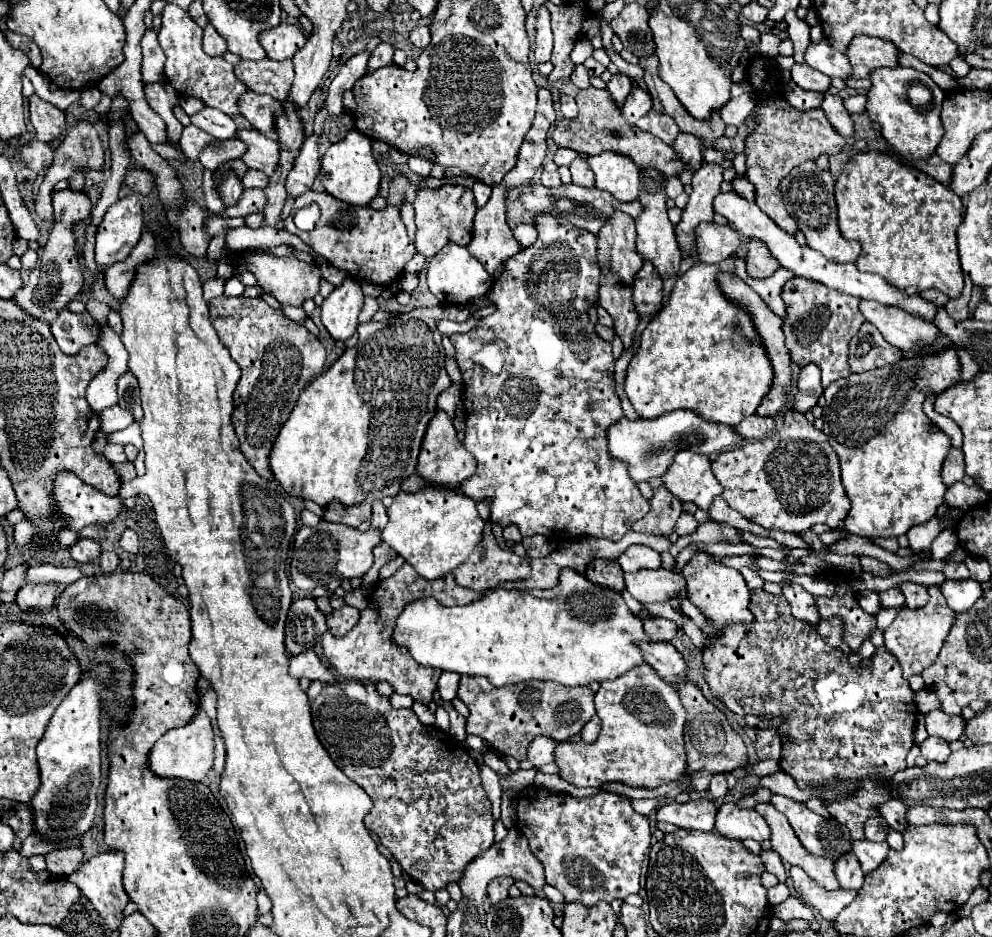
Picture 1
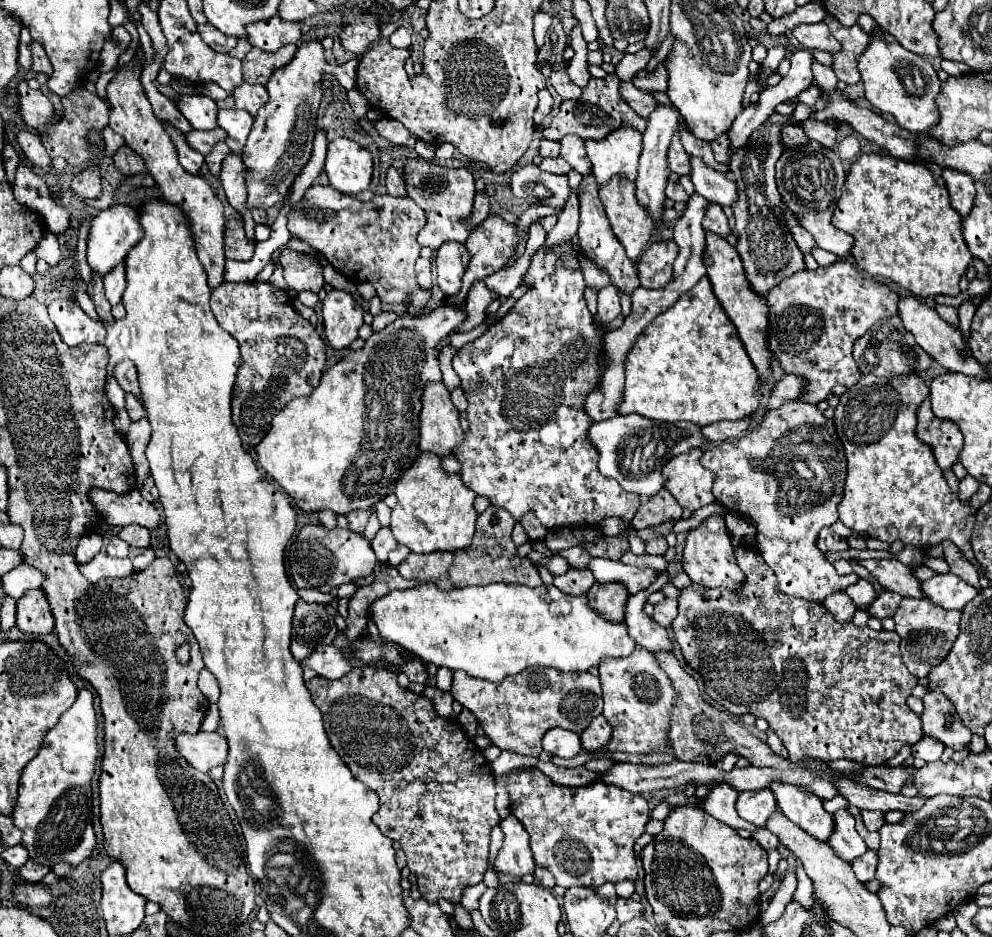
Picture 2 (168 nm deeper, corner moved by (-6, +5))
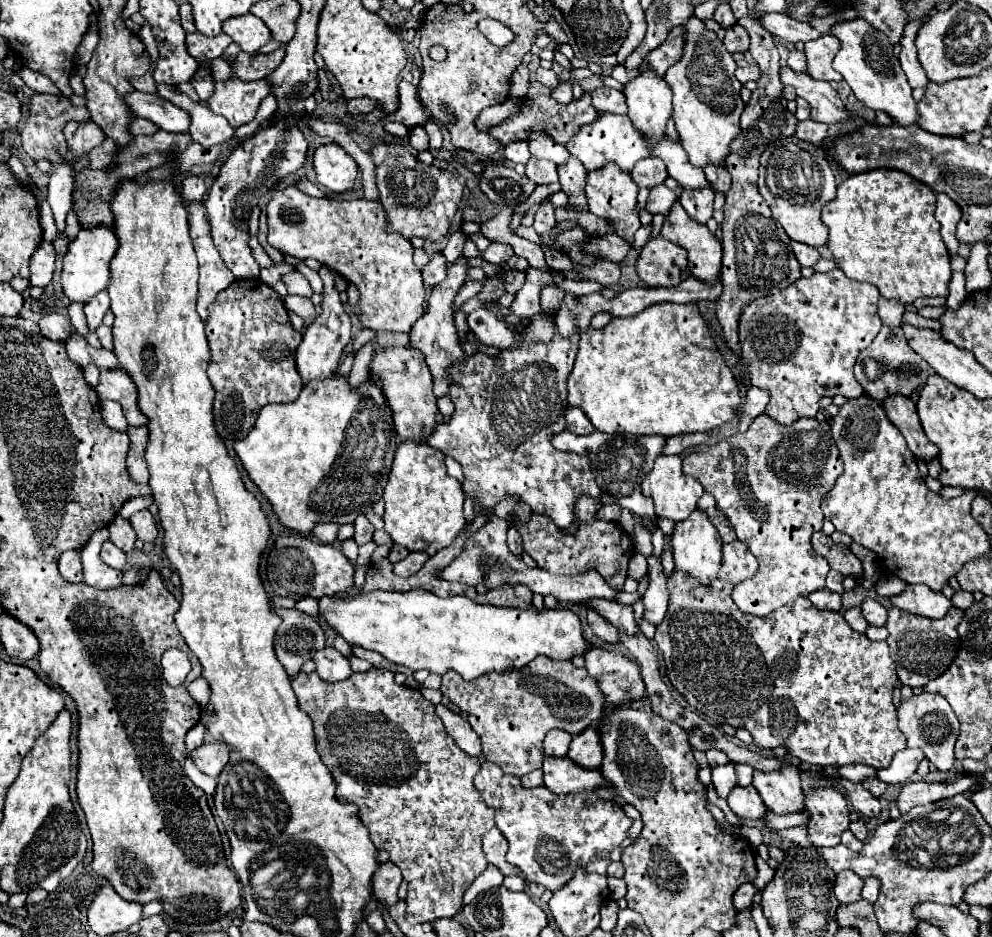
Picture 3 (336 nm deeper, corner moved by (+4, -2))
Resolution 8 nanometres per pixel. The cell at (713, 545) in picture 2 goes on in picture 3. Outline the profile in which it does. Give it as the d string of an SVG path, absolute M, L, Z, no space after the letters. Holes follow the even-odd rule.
M696 510L686 520L676 522L670 542L672 542L672 556L676 562L676 570L682 570L682 572L698 578L700 584L704 584L704 586L708 586L708 584L712 584L712 580L716 580L716 576L720 572L720 560L722 560L722 538L704 512Z

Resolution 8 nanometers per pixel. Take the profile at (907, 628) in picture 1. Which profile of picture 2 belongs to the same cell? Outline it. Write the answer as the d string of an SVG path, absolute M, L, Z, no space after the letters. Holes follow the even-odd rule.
M912 597L902 599L898 609L896 609L894 621L896 621L896 633L900 635L902 663L918 679L926 677L932 671L932 667L940 665L940 661L946 659L946 655L950 653L950 649L952 649L952 645L960 633L960 629L958 629L960 611L938 609L936 605L930 605L930 601L926 601L926 599L912 599ZM932 635L938 635L944 639L926 639Z

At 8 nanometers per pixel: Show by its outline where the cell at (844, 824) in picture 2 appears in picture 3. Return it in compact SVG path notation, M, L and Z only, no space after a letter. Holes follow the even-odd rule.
M824 786L808 790L804 806L812 814L812 820L808 822L810 842L818 848L840 844L840 836L850 824L848 802L840 788Z

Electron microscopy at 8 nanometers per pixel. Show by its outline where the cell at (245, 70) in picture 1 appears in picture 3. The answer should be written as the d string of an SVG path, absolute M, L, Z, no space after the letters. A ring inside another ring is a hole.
M278 48L270 54L248 54L240 52L232 60L232 76L242 82L252 82L268 76L284 58L284 48Z

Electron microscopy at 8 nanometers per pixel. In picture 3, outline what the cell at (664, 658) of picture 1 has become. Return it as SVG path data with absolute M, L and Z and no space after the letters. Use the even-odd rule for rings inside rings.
M600 598L588 600L586 606L598 610L608 622L612 622L624 634L634 636L636 632L640 632L638 624L634 620L634 614L632 614L632 606L624 606L624 604L618 604L614 600L600 600Z

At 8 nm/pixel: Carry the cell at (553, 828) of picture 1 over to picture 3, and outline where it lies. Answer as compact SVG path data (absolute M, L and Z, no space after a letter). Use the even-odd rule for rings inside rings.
M484 762L480 772L474 778L476 788L482 792L482 798L488 806L496 808L496 826L502 830L506 840L510 842L508 848L508 862L522 870L528 882L538 882L546 890L558 890L560 886L568 884L572 880L572 874L576 868L584 868L584 872L596 872L600 876L608 876L606 868L612 862L610 852L620 844L632 826L632 818L626 816L622 804L614 800L598 800L594 792L582 792L582 794L554 794L548 792L548 788L524 788L520 784L518 776L504 774L496 764Z

